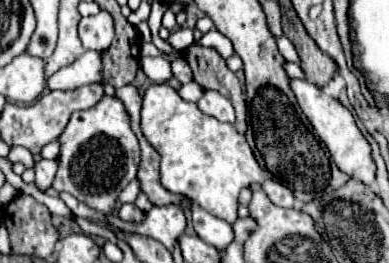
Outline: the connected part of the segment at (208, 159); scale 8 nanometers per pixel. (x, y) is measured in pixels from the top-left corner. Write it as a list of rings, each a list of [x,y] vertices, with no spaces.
[[[151,84],[145,94],[143,94],[143,106],[141,106],[141,132],[147,138],[147,142],[159,152],[161,164],[159,164],[159,174],[161,174],[161,184],[165,190],[183,194],[197,202],[203,210],[209,214],[227,220],[233,224],[237,220],[237,198],[241,188],[259,184],[259,180],[265,178],[265,172],[257,164],[253,150],[249,148],[247,140],[243,134],[235,130],[233,124],[229,122],[219,122],[207,114],[203,114],[197,104],[193,102],[183,102],[179,94],[169,86],[169,84]]]

